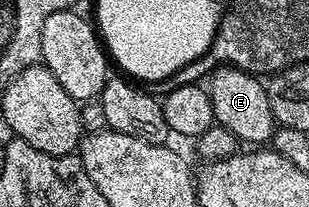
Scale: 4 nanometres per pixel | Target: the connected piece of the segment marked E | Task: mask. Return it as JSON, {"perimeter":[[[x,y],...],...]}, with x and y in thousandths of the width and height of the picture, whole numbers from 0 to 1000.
{"perimeter":[[[718,314],[686,338],[667,391],[667,425],[680,459],[680,498],[693,517],[693,585],[715,604],[738,643],[754,643],[777,681],[793,681],[793,705],[841,710],[877,686],[880,647],[896,618],[893,565],[874,517],[867,415],[838,367],[796,348],[793,333],[764,333],[751,314]]]}

